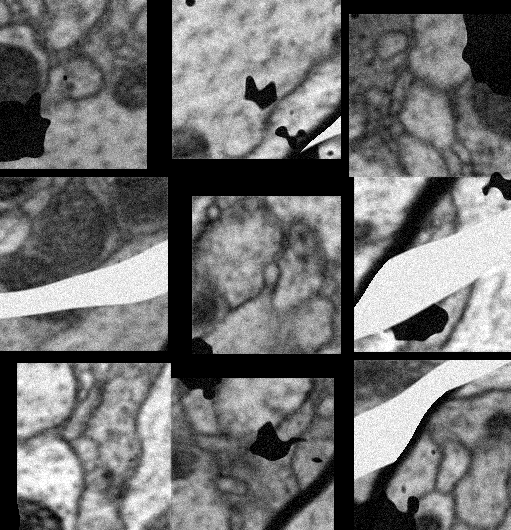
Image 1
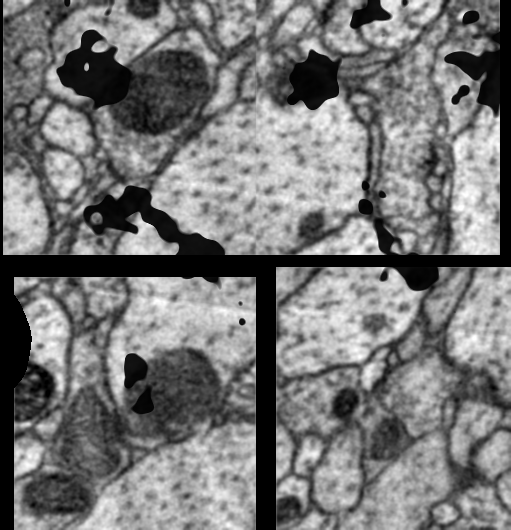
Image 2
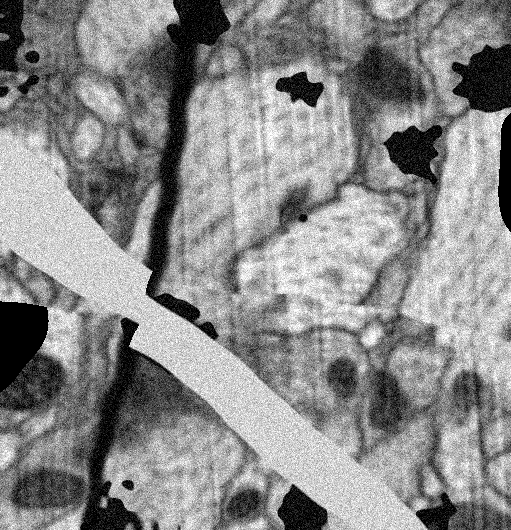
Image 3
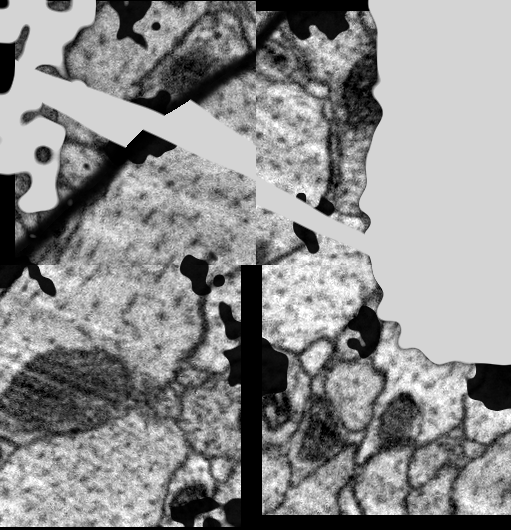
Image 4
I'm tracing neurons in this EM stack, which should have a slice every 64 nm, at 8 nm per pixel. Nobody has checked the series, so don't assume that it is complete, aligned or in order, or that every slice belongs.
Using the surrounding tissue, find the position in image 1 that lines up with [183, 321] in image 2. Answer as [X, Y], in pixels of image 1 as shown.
[185, 103]

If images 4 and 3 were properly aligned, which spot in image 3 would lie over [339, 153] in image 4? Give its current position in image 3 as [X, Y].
[362, 131]

